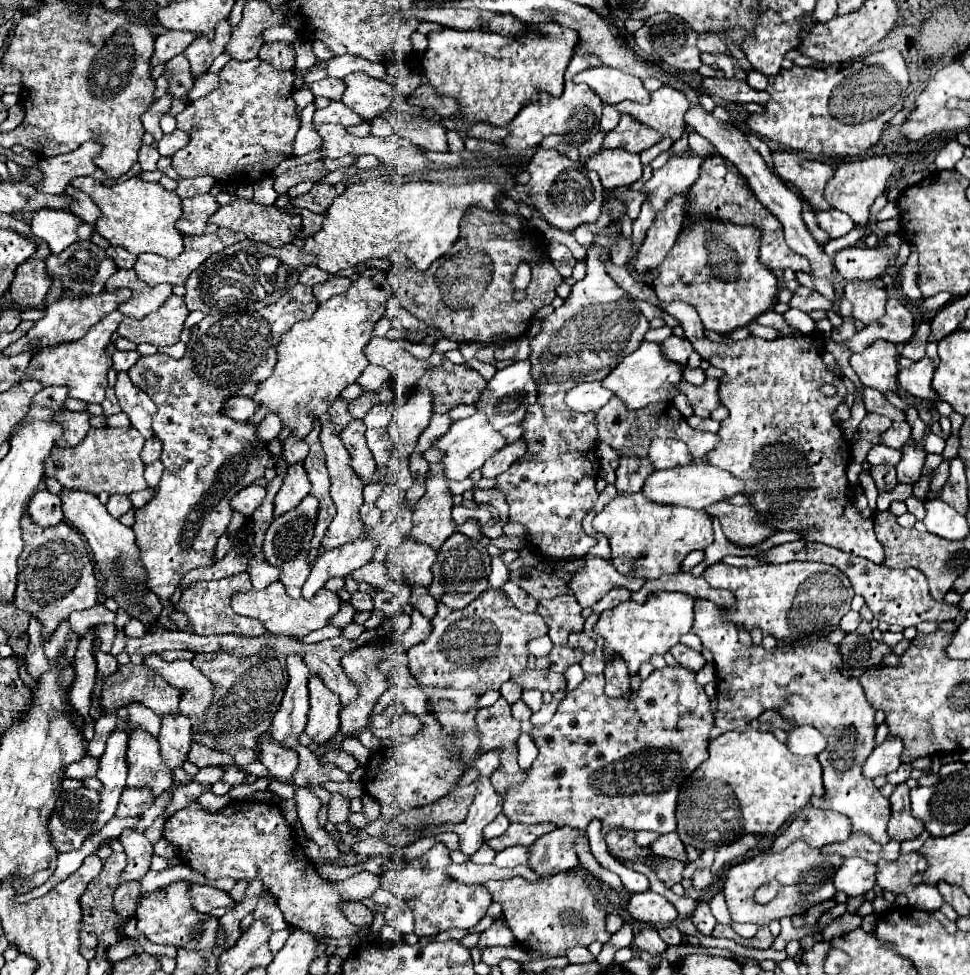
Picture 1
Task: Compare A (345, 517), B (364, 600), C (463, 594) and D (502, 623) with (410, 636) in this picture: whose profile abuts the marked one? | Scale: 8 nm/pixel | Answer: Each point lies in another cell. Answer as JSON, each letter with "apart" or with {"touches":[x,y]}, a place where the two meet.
{"A":"apart","B":"apart","C":"apart","D":{"touches":[425,639]}}

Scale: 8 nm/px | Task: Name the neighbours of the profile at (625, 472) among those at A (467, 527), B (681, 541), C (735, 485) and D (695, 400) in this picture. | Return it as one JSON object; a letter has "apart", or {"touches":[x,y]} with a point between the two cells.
{"A":"apart","B":{"touches":[628,492]},"C":{"touches":[647,478]},"D":"apart"}

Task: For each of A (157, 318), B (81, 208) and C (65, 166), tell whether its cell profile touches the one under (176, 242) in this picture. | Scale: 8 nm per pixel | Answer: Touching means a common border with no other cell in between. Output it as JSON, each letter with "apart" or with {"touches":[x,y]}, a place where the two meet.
{"A":"apart","B":{"touches":[91,200]},"C":{"touches":[78,176]}}

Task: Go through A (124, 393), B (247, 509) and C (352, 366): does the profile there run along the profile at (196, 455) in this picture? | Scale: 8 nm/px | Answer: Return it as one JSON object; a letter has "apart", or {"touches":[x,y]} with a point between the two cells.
{"A":{"touches":[149,398]},"B":{"touches":[236,494]},"C":{"touches":[280,342]}}

